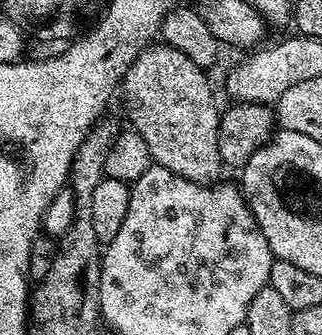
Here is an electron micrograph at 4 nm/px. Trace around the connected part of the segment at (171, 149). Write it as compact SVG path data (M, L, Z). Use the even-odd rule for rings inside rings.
M148 45L128 64L128 71L122 76L124 103L128 106L131 130L137 131L146 141L157 167L170 169L178 177L186 177L195 183L212 185L221 178L222 164L218 153L218 125L221 108L216 107L212 87L208 84L205 68L194 65L184 53L167 45Z

